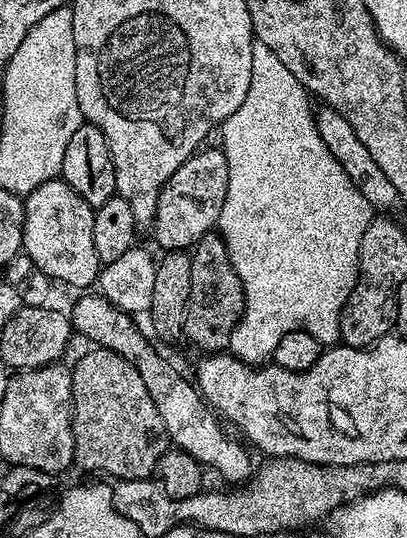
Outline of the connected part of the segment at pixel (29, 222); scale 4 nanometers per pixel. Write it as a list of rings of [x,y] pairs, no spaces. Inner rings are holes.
[[[62,178],[42,182],[33,192],[23,197],[24,201],[24,243],[23,255],[32,259],[31,267],[44,272],[52,279],[61,279],[71,286],[88,290],[97,283],[102,265],[98,254],[94,251],[94,209],[88,205]]]

